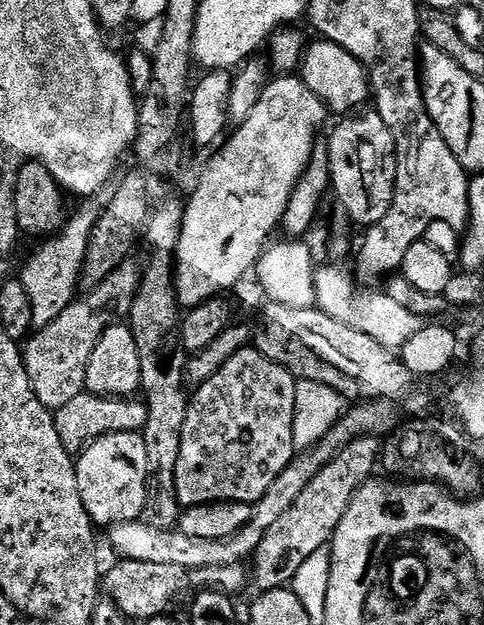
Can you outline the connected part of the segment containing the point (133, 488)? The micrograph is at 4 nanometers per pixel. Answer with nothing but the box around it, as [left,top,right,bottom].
[77,432,150,526]

